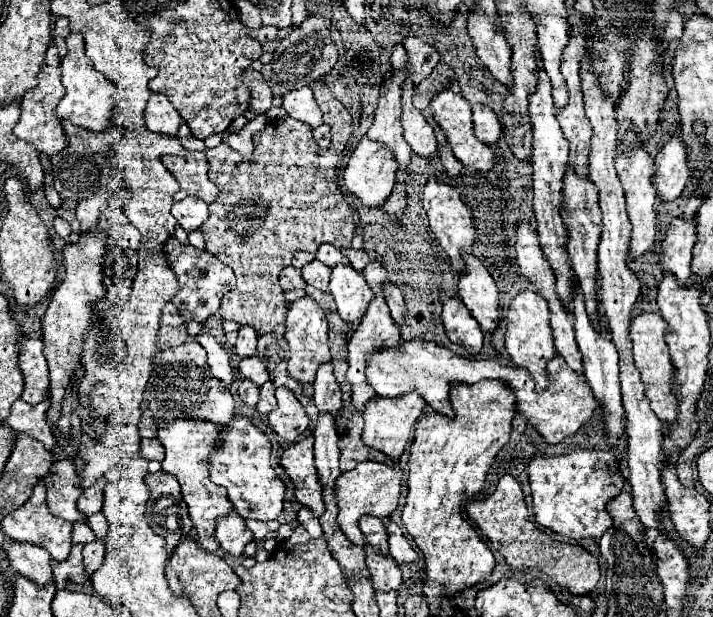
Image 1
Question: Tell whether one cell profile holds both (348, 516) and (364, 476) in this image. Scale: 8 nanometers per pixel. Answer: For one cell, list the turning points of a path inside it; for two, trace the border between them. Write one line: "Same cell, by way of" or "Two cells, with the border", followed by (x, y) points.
Same cell, by way of (354, 496)

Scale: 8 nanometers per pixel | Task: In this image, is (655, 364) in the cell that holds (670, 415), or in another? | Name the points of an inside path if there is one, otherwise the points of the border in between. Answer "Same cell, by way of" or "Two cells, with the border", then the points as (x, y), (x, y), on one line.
Same cell, by way of (658, 390)

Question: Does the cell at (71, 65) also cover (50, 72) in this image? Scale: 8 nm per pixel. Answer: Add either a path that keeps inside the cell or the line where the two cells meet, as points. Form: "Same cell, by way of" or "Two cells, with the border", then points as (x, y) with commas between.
Two cells, with the border (62, 57), (62, 83), (66, 94), (55, 108), (57, 118), (60, 118), (62, 121)

